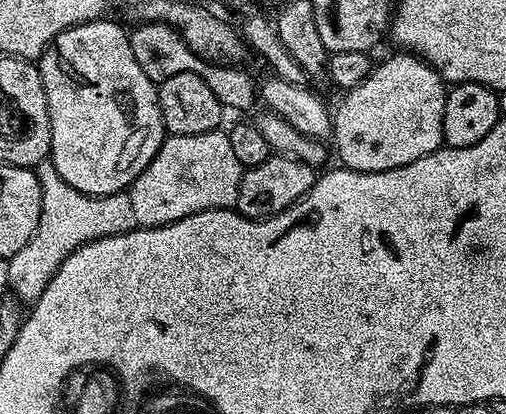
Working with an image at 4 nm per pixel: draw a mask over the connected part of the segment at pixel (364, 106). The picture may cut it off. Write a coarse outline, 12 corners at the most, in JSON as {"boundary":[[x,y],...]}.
{"boundary":[[410,53],[333,111],[344,168],[381,173],[444,146],[448,84]]}

